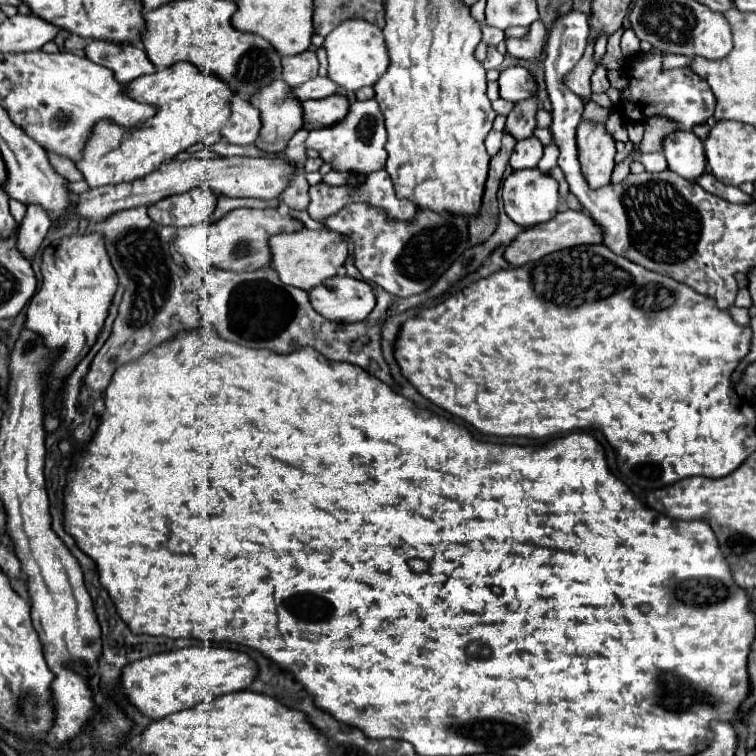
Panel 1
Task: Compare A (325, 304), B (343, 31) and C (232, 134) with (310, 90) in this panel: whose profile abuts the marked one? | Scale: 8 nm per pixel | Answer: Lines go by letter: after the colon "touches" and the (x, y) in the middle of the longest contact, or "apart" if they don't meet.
A: apart
B: touches (333, 81)
C: apart

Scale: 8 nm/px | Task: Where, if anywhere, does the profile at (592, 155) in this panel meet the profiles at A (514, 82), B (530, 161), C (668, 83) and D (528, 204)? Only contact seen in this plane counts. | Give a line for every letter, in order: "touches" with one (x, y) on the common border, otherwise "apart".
A: apart
B: apart
C: apart
D: apart

